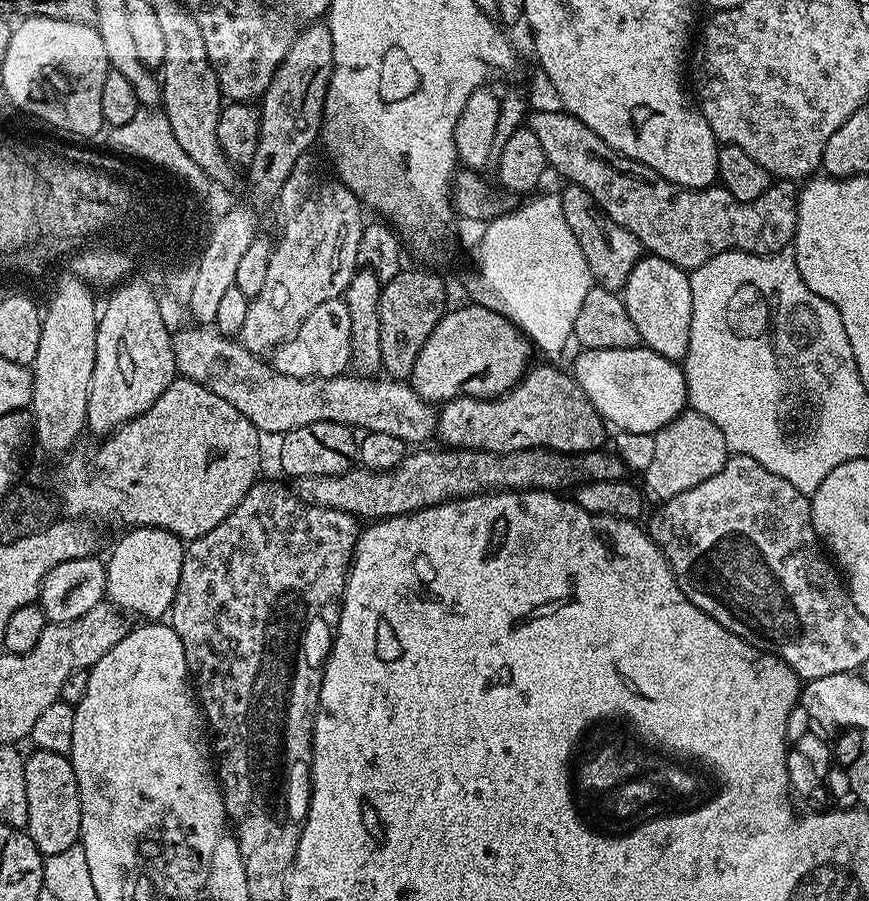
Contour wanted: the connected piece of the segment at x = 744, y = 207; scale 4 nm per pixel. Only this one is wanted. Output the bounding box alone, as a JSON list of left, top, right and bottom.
[526,111,798,270]

